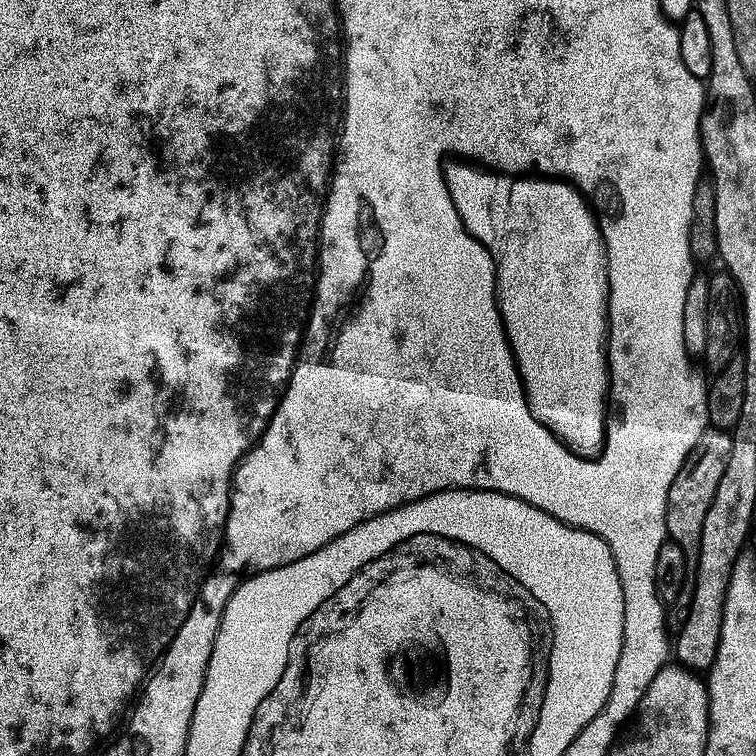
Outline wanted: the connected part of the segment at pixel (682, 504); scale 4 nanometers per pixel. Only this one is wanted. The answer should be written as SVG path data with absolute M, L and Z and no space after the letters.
M709 430L700 439L692 459L684 463L678 474L668 499L668 535L671 543L682 546L689 562L700 559L702 529L706 527L706 514L718 498L718 486L726 475L726 466L730 466L730 450L734 450L732 432L728 430Z

